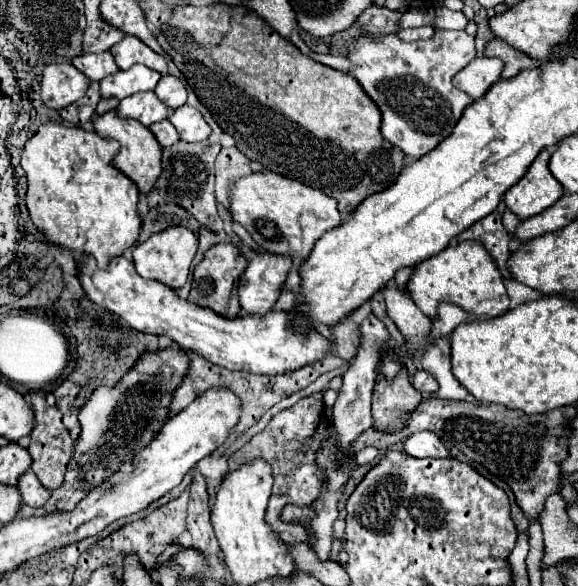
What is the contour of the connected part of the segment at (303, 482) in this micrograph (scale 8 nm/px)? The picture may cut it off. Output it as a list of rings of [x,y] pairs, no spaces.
[[[314,393],[314,395],[300,399],[294,407],[274,415],[264,431],[254,435],[250,439],[250,443],[246,443],[242,449],[232,453],[228,459],[230,471],[236,469],[240,463],[246,463],[254,457],[262,457],[272,465],[274,487],[272,487],[266,519],[268,519],[268,525],[272,527],[272,531],[276,531],[280,535],[280,539],[286,541],[288,545],[296,545],[296,543],[306,541],[308,533],[300,523],[282,523],[280,521],[282,507],[288,503],[296,503],[296,505],[308,503],[310,505],[320,495],[322,473],[316,467],[314,459],[316,459],[316,451],[322,447],[322,441],[326,437],[328,437],[328,419],[324,413],[322,393]]]

